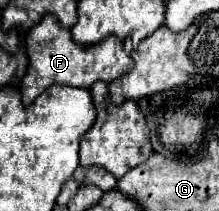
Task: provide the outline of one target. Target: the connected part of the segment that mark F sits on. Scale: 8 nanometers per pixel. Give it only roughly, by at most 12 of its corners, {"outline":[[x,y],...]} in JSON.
{"outline":[[52,18],[28,30],[24,106],[52,84],[90,88],[128,74],[122,42],[80,50]]}

